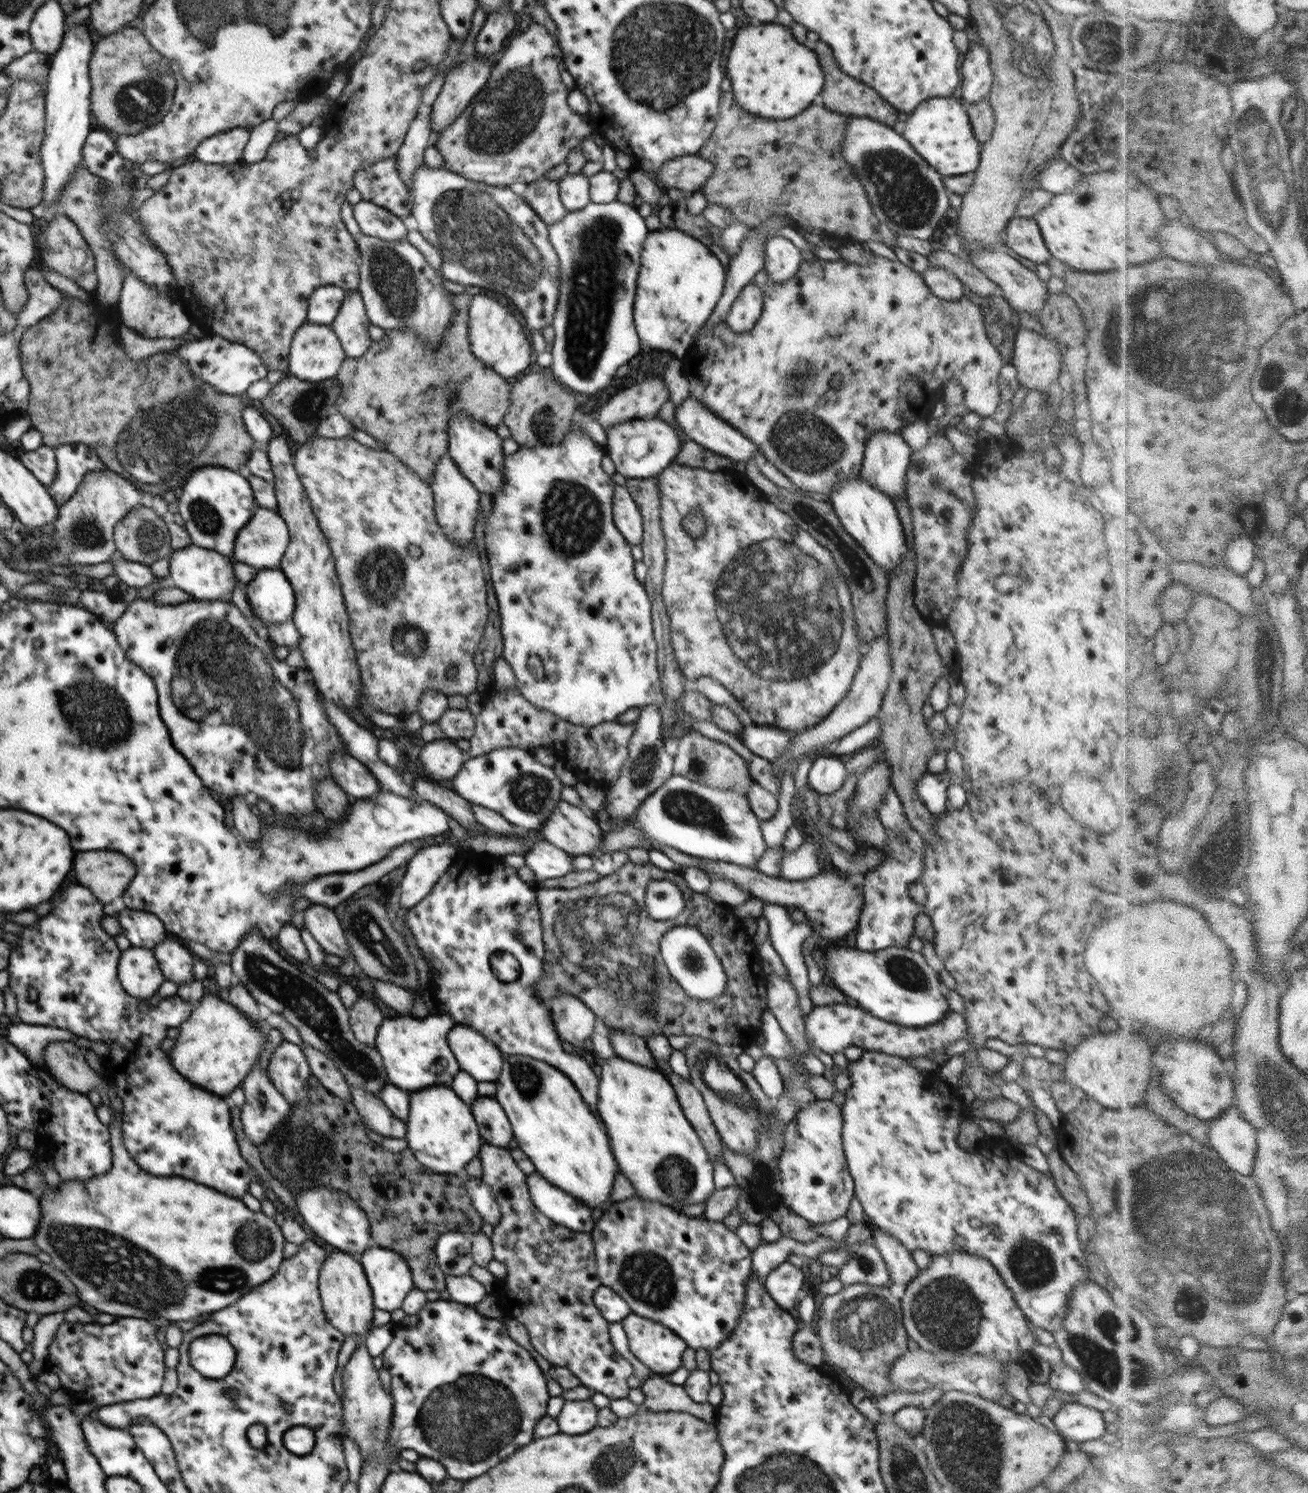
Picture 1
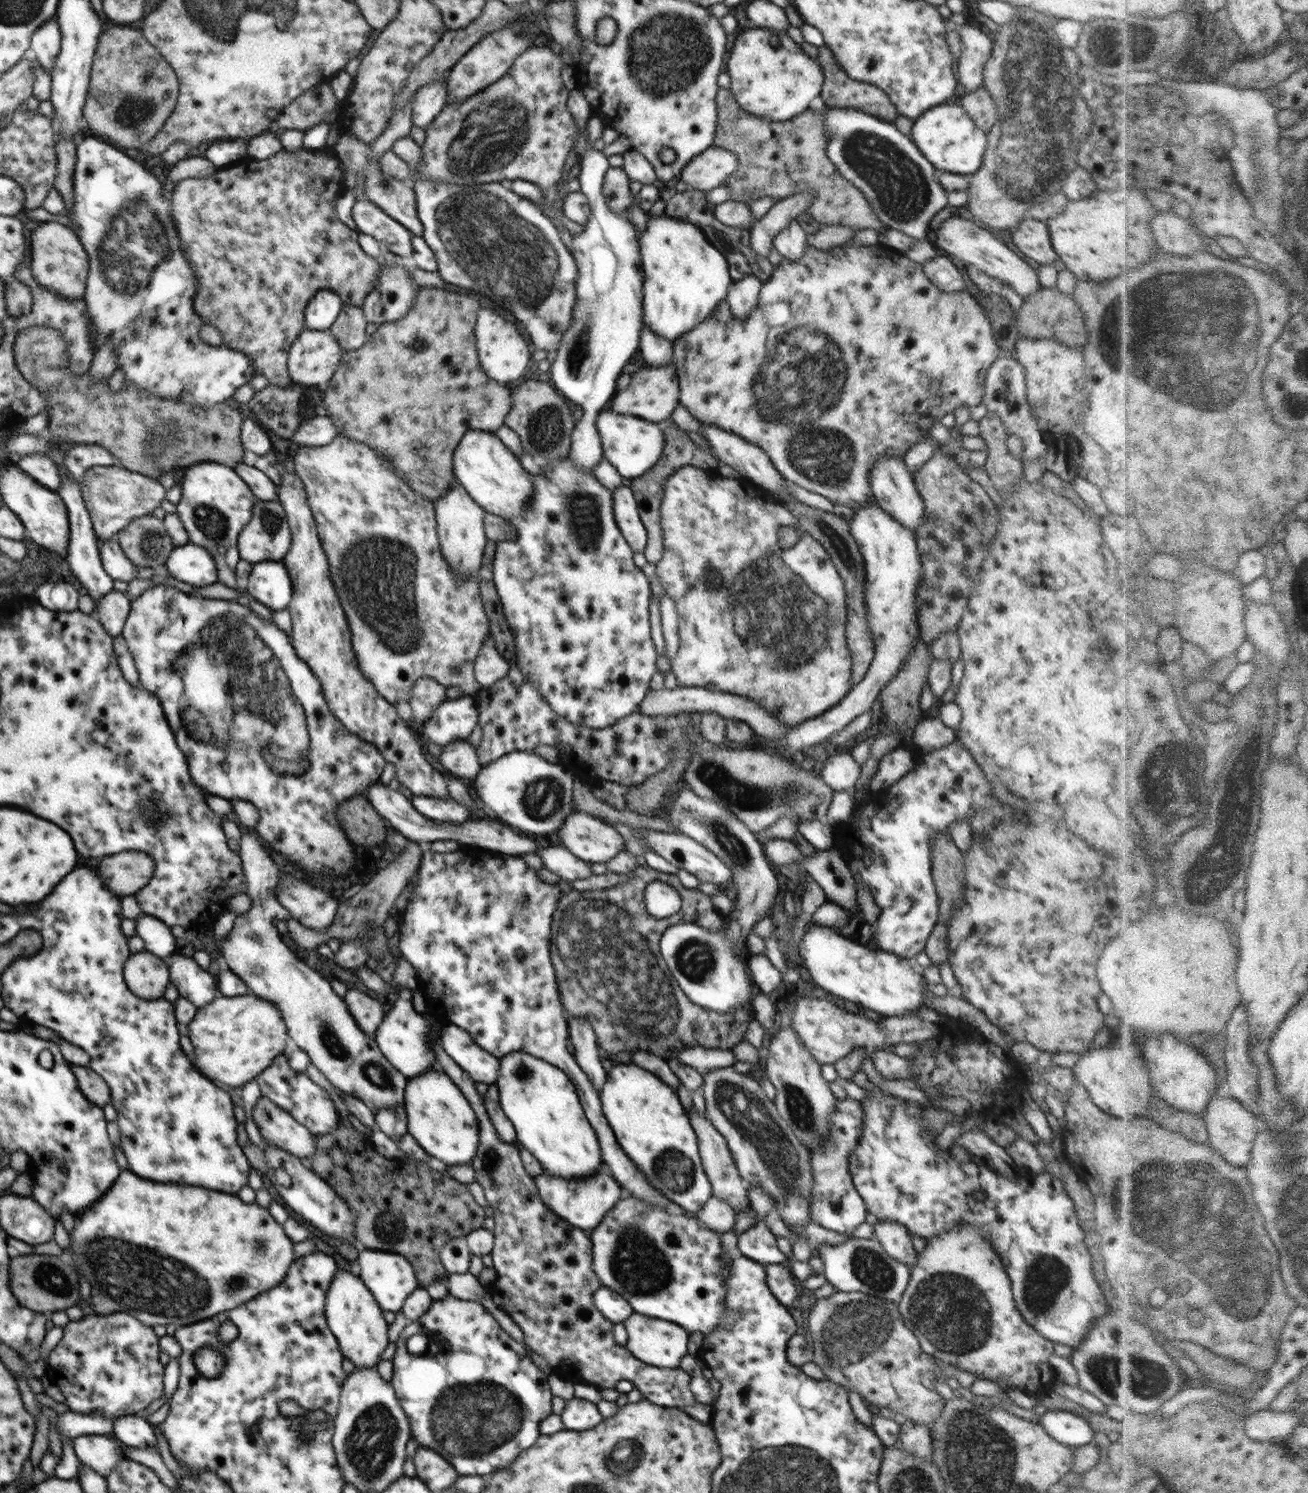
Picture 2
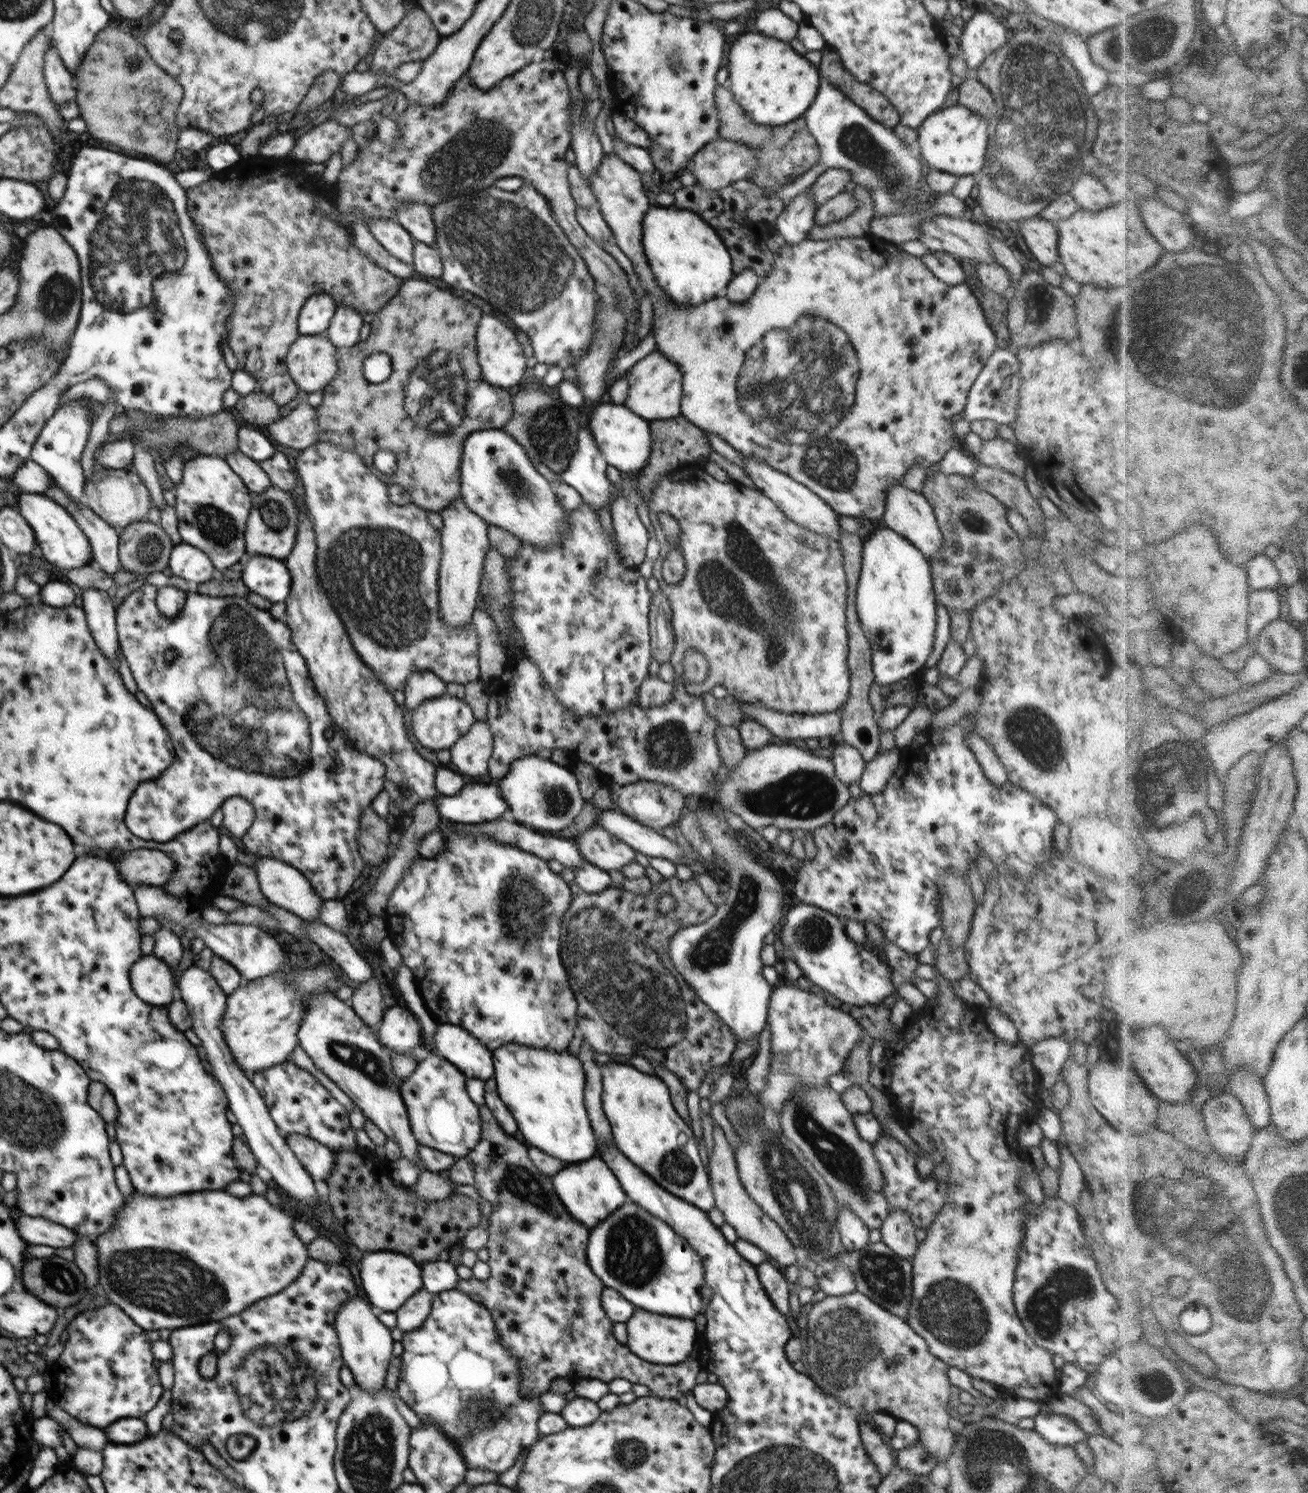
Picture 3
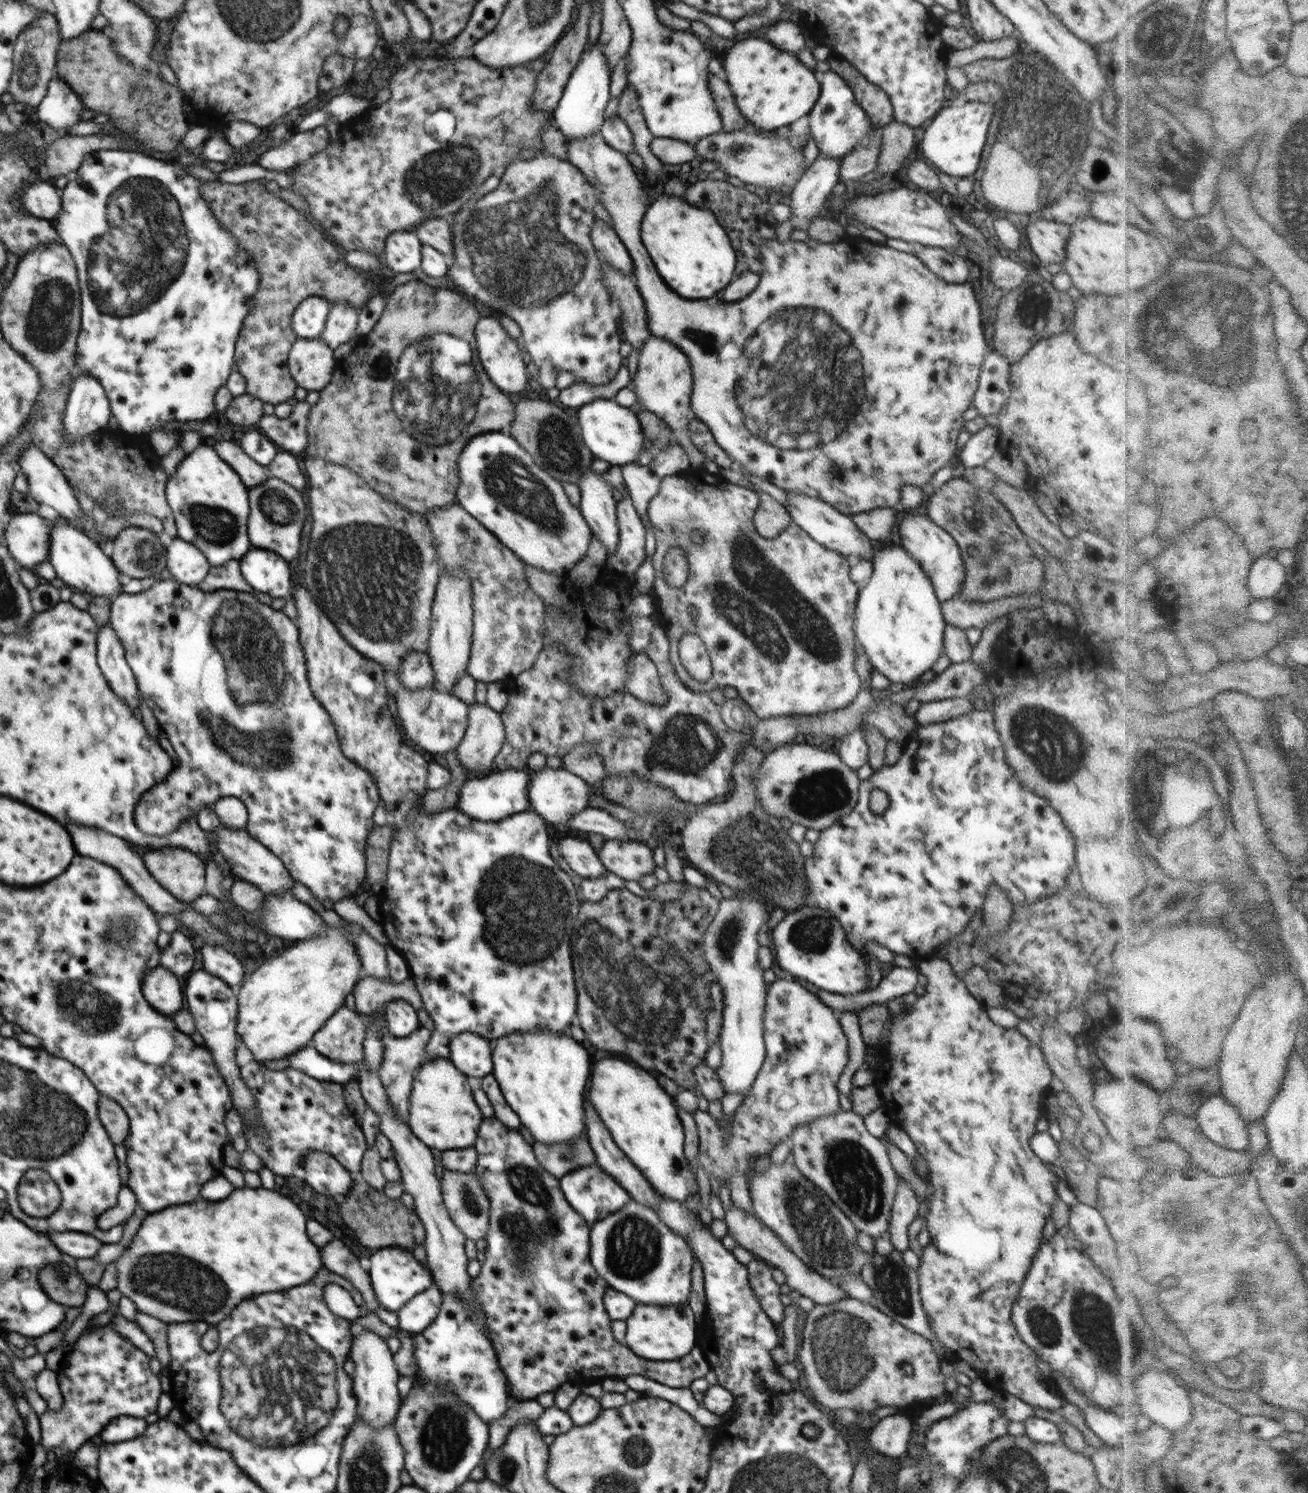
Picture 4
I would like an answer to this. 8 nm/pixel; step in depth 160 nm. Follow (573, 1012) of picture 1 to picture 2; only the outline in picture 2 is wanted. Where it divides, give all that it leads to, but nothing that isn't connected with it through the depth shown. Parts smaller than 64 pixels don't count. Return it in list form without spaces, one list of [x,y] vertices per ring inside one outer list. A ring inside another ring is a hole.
[[[568,1015],[569,1038],[575,1046],[575,1059],[578,1066],[586,1073],[594,1088],[601,1092],[607,1079],[598,1055],[597,1036],[590,1023],[581,1016]]]

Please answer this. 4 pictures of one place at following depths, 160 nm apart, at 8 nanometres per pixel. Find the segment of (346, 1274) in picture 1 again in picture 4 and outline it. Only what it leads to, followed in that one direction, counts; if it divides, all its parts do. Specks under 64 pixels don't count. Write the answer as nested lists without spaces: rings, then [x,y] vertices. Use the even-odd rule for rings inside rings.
[[[351,1321],[352,1347],[349,1358],[355,1362],[355,1371],[351,1376],[353,1391],[357,1401],[357,1417],[372,1428],[383,1428],[394,1422],[401,1406],[401,1398],[398,1395],[398,1369],[392,1359],[393,1353],[384,1338],[364,1330],[362,1326]]]

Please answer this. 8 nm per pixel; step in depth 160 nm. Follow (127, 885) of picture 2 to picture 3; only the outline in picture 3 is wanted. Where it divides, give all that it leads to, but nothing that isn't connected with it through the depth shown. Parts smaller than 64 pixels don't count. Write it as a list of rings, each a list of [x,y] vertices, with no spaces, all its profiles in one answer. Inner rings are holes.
[[[157,848],[137,849],[125,852],[117,863],[119,875],[132,888],[136,885],[162,887],[175,874],[177,864]]]

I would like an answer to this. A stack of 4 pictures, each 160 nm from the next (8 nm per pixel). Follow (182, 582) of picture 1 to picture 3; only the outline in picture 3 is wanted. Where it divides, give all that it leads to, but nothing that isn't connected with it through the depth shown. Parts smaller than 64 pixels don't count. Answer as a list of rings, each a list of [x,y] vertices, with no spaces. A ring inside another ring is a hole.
[[[182,542],[173,545],[169,567],[173,575],[195,583],[206,582],[216,574],[210,557],[203,550]]]

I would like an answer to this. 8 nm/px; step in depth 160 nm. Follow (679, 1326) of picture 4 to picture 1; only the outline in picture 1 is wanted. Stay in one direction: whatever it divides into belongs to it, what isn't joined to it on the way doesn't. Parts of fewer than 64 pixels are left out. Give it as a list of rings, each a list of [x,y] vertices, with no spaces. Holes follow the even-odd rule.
[[[631,1313],[622,1321],[630,1352],[653,1374],[668,1375],[683,1366],[686,1342],[667,1326]]]

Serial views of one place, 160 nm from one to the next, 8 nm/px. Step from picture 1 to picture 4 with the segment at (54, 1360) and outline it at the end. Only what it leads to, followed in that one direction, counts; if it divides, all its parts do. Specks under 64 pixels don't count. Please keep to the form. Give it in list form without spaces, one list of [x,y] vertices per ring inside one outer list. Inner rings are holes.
[[[111,1322],[105,1325],[91,1326],[86,1328],[80,1338],[72,1346],[72,1353],[69,1361],[61,1366],[59,1387],[64,1397],[64,1405],[58,1413],[48,1411],[39,1416],[42,1438],[40,1444],[47,1450],[52,1450],[56,1446],[65,1451],[76,1451],[84,1443],[88,1442],[114,1418],[120,1416],[130,1416],[134,1418],[146,1418],[146,1416],[156,1413],[158,1398],[162,1394],[161,1382],[158,1374],[154,1374],[150,1369],[150,1357],[136,1345],[132,1345],[128,1339],[124,1339]]]

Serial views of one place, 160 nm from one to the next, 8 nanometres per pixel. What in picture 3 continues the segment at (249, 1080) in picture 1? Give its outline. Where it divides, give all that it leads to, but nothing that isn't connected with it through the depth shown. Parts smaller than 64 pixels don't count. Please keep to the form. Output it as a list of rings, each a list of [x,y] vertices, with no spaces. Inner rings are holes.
[[[286,1134],[285,1139],[313,1180],[326,1181],[335,1167],[335,1153],[303,1134]]]

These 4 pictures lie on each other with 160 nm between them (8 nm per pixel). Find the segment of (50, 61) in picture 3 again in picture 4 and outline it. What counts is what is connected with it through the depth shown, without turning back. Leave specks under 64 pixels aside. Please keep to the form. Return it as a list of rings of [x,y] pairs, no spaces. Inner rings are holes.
[[[59,76],[53,78],[47,86],[47,93],[35,108],[35,121],[45,121],[61,135],[81,121],[84,112],[80,97]]]

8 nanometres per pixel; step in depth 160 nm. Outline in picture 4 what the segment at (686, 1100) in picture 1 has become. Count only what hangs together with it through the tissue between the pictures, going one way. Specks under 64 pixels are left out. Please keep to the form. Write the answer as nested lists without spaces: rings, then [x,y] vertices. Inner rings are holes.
[[[733,1203],[728,1211],[725,1210],[727,1234],[730,1235],[738,1245],[750,1252],[760,1256],[765,1262],[770,1262],[775,1268],[782,1270],[787,1284],[796,1293],[814,1301],[816,1305],[828,1305],[848,1298],[844,1290],[840,1290],[833,1280],[822,1277],[818,1272],[804,1264],[762,1221],[754,1214],[746,1213],[742,1209],[734,1207]]]

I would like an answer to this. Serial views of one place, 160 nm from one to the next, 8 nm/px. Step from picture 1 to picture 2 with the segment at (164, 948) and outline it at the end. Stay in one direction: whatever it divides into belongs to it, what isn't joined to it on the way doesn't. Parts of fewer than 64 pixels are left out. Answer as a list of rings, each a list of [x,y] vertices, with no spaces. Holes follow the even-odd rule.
[[[177,951],[165,961],[168,963],[170,980],[179,996],[197,1008],[210,1004],[219,994],[216,978],[208,970],[202,969],[190,952]]]

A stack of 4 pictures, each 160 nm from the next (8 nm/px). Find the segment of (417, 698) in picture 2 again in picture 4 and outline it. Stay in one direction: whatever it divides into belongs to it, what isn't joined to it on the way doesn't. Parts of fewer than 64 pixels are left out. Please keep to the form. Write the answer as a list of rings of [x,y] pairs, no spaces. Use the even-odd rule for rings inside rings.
[[[412,651],[408,653],[401,660],[398,674],[399,680],[409,689],[438,687],[429,655],[425,652]]]

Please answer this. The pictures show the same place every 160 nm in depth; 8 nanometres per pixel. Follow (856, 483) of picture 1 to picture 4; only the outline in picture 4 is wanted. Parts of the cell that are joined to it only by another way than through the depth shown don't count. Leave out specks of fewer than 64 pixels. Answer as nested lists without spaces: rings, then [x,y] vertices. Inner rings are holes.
[[[893,545],[878,550],[870,561],[873,573],[866,584],[859,588],[855,610],[855,640],[865,650],[873,670],[884,674],[890,682],[912,684],[930,670],[944,653],[943,634],[947,622],[944,620],[940,602],[928,575],[904,549]]]

